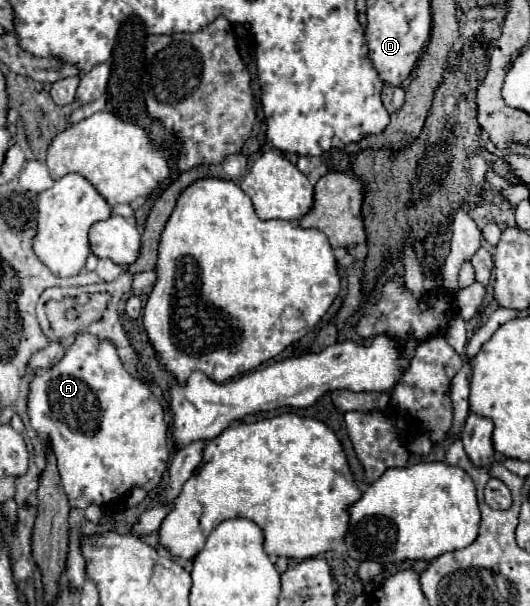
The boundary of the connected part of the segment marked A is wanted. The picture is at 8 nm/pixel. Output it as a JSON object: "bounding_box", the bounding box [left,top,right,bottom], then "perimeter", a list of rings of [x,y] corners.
{"bounding_box":[28,334,170,508],"perimeter":[[[80,334],[56,366],[40,370],[30,384],[28,414],[32,428],[42,440],[50,442],[56,454],[60,484],[70,506],[88,508],[90,504],[112,504],[134,486],[154,492],[166,474],[170,450],[164,408],[146,384],[124,370],[116,348],[108,340],[100,340],[92,334]]]}

